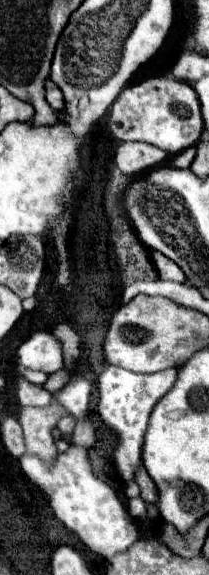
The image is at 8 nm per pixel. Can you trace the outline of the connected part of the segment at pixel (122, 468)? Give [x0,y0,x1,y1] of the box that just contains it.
[98,368,176,482]

